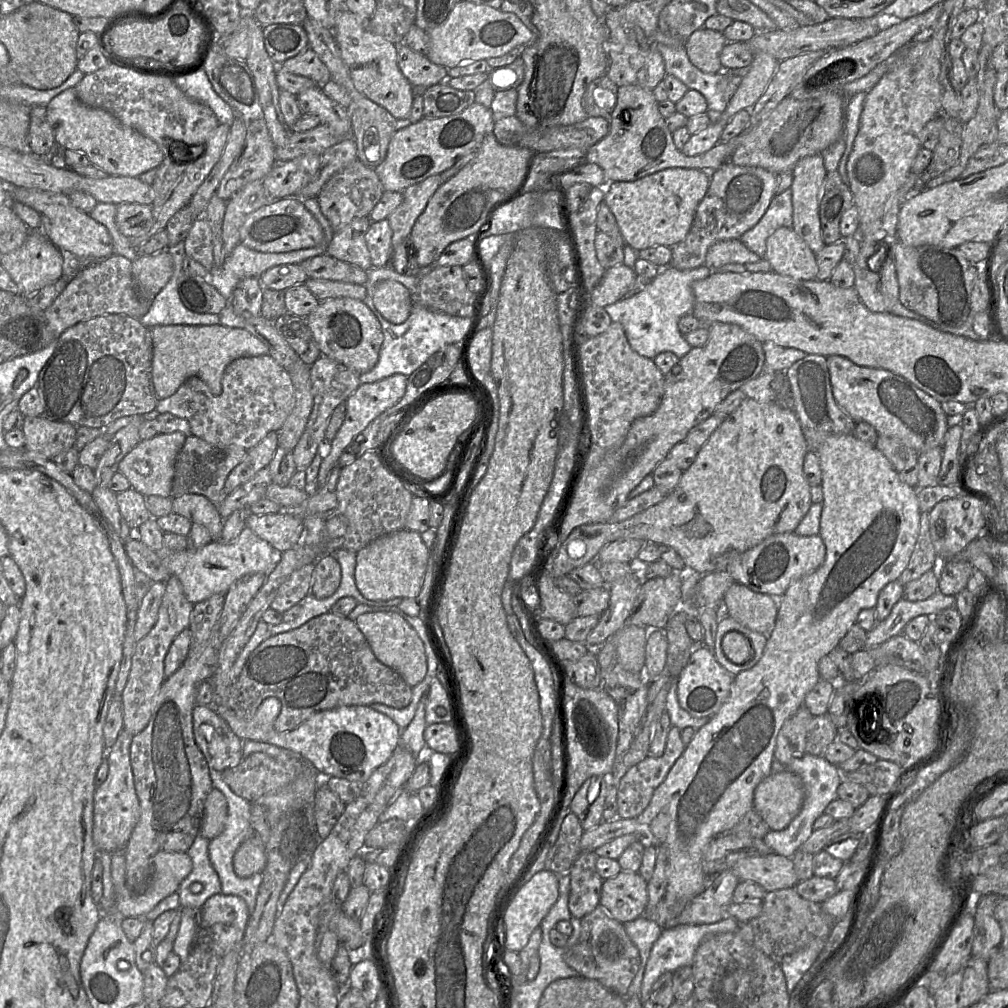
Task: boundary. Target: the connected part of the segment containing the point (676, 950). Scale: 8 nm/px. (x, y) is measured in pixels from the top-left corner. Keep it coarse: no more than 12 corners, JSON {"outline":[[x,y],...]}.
{"outline":[[731,916],[662,929],[645,968],[642,1005],[667,972],[692,965],[706,937],[737,932]]}

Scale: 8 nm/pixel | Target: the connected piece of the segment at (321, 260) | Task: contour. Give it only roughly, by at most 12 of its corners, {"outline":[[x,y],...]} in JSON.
{"outline":[[328,253],[304,260],[309,278],[365,285],[368,272]]}

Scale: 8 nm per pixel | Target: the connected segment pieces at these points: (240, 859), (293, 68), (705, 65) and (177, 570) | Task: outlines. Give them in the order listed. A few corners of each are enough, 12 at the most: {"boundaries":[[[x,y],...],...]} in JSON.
{"boundaries":[[[256,833],[233,856],[242,878],[261,873],[265,843]],[[311,47],[285,60],[290,73],[321,87],[331,81],[328,66]],[[700,28],[683,47],[705,73],[723,70],[723,32]],[[152,516],[135,531],[193,604],[269,574],[282,553],[248,526],[177,552]]]}

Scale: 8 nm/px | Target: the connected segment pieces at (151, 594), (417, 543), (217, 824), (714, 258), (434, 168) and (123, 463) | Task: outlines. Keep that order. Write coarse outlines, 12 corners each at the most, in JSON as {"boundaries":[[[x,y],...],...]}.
{"boundaries":[[[152,582],[140,601],[134,631],[136,642],[155,625],[165,590]],[[401,529],[356,553],[373,601],[416,599],[430,549]],[[213,787],[204,803],[199,834],[224,830],[226,798]],[[739,239],[718,241],[704,266],[717,269],[762,258]],[[473,103],[401,124],[374,168],[384,190],[477,152],[494,122]],[[186,436],[139,441],[118,464],[131,488],[170,497]]]}

